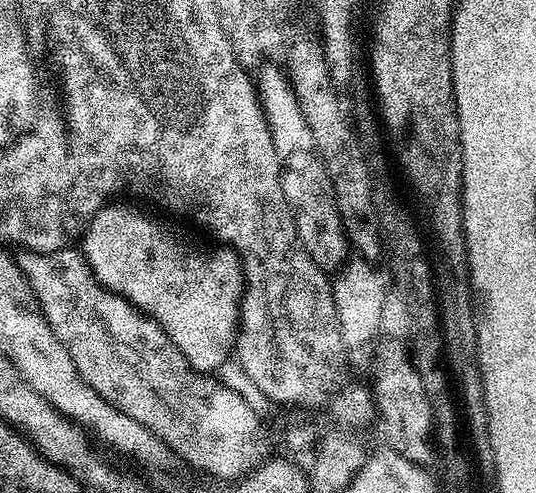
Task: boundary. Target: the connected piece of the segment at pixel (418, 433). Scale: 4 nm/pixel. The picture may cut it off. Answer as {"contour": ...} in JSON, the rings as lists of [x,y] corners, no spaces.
{"contour":[[[384,338],[373,347],[375,350],[372,397],[376,414],[379,419],[382,417],[382,430],[390,441],[387,442],[389,449],[400,452],[404,460],[414,462],[418,466],[426,466],[430,458],[430,446],[432,448],[432,431],[435,429],[430,401],[424,392],[424,384],[420,384],[420,376],[414,367],[407,343],[403,339],[402,343],[398,338]]]}

